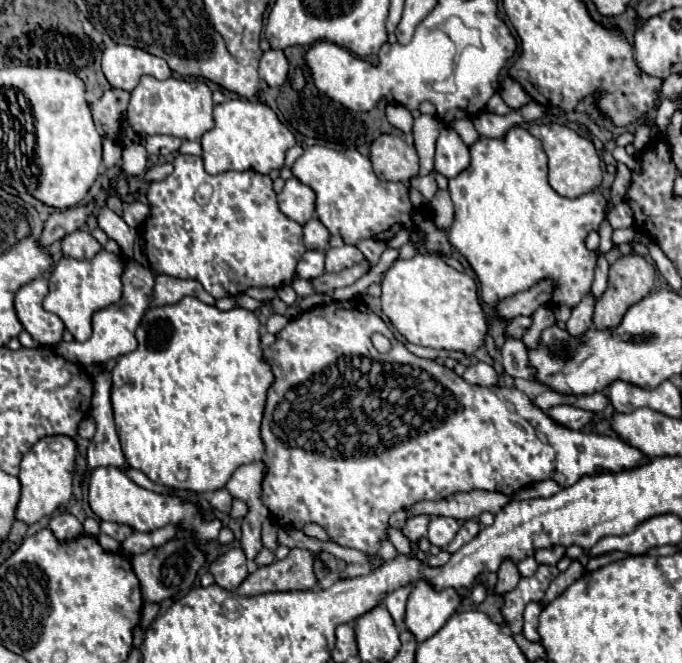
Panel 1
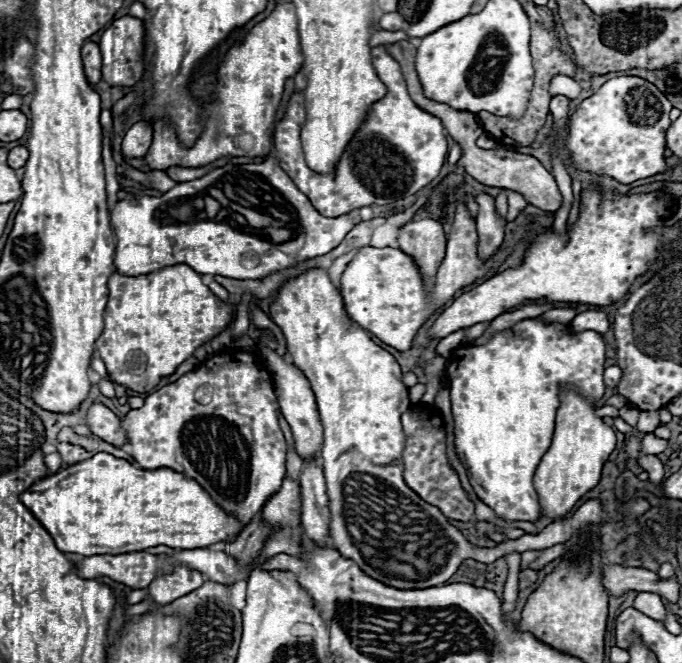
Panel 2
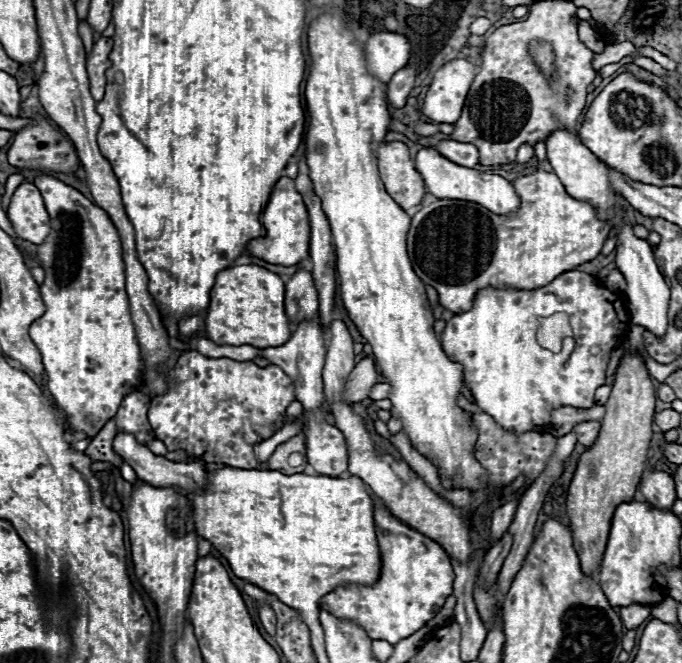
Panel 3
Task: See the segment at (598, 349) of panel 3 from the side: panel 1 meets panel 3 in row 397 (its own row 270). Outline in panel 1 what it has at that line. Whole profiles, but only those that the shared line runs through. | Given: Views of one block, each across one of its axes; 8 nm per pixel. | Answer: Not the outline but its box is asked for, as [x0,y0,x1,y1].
[448,126,608,308]

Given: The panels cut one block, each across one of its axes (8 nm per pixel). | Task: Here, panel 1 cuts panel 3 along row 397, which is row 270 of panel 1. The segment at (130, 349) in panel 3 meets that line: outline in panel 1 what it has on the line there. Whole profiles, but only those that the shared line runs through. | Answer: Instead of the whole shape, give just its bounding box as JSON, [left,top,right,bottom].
[44,250,126,342]

